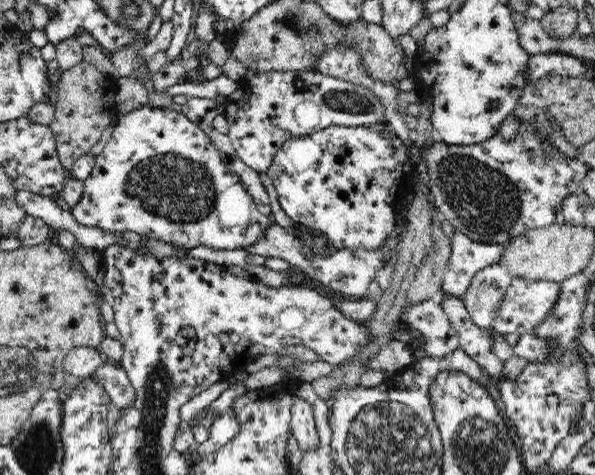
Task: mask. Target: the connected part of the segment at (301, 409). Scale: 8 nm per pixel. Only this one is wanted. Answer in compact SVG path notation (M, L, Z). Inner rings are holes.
M298 397L292 405L291 432L302 453L318 451L320 436L310 404Z

